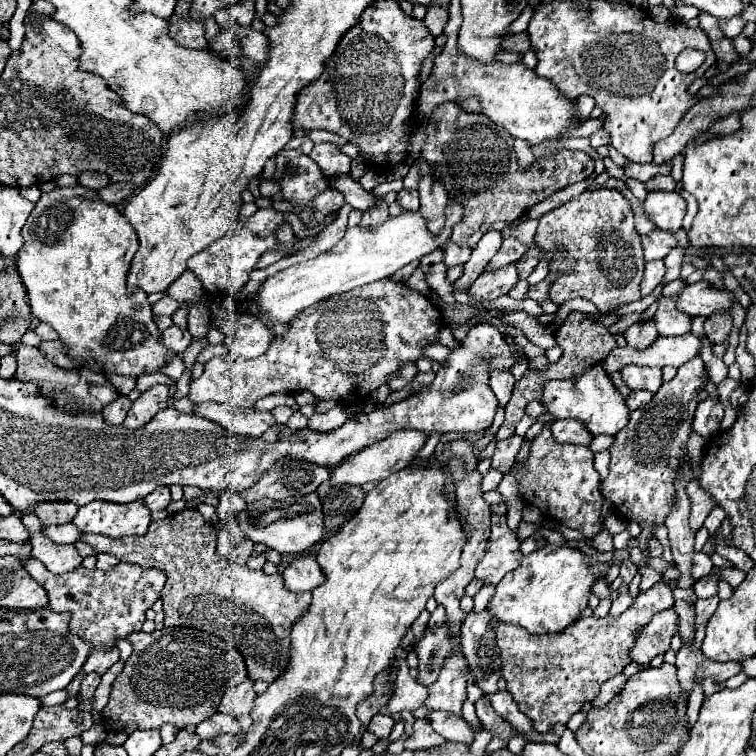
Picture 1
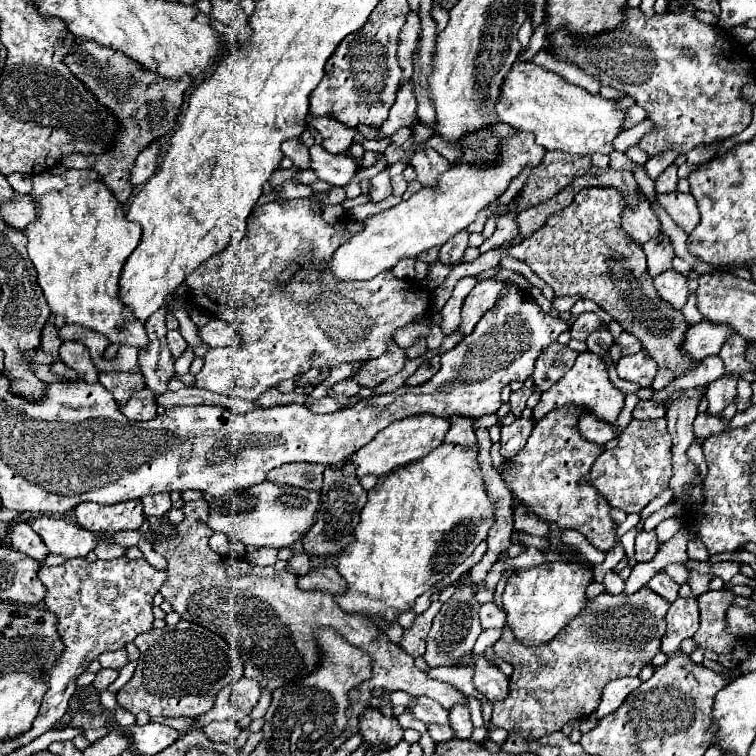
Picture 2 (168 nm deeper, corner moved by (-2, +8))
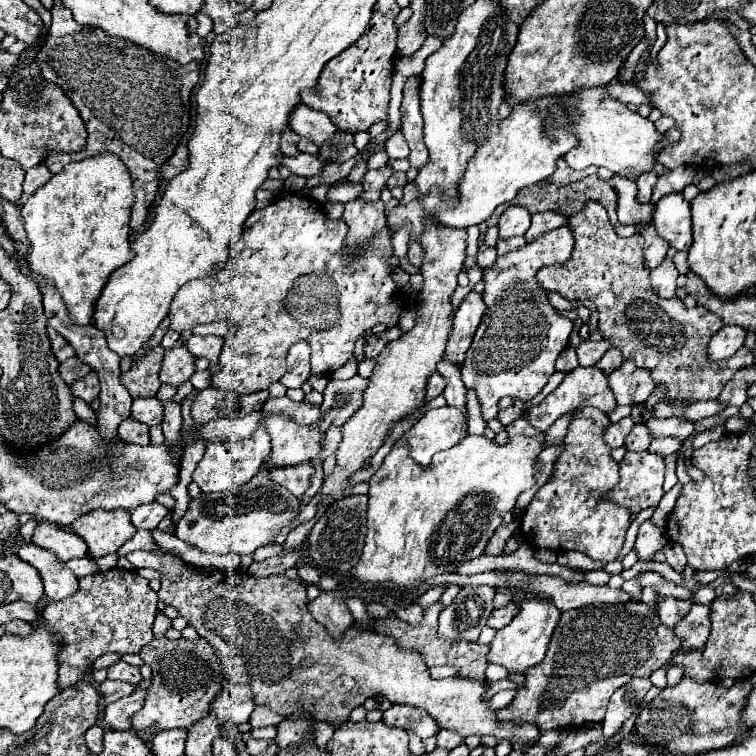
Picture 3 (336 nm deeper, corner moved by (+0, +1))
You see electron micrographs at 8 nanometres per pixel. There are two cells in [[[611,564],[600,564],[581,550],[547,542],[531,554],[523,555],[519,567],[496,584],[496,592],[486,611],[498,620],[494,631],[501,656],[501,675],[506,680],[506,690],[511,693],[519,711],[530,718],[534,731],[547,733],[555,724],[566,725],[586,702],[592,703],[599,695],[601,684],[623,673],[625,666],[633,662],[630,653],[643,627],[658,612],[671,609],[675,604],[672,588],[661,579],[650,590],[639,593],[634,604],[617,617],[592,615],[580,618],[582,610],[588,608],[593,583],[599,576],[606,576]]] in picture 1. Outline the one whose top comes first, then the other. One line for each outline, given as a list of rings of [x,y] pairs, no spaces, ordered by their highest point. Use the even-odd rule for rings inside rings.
[[[547,542],[531,554],[523,555],[519,567],[496,584],[496,592],[486,611],[498,621],[525,628],[529,634],[558,634],[576,622],[582,610],[588,608],[593,583],[599,576],[606,576],[611,564],[600,564],[581,550]]]
[[[661,579],[650,590],[639,593],[634,604],[621,615],[579,618],[558,634],[534,635],[520,626],[497,622],[494,631],[501,656],[501,675],[507,683],[506,690],[511,693],[519,711],[530,718],[534,731],[547,733],[555,724],[566,725],[573,714],[583,709],[586,702],[592,703],[599,695],[601,684],[623,673],[625,666],[633,662],[630,653],[638,633],[641,633],[643,627],[647,626],[658,612],[673,608],[675,600],[671,590],[667,581]]]

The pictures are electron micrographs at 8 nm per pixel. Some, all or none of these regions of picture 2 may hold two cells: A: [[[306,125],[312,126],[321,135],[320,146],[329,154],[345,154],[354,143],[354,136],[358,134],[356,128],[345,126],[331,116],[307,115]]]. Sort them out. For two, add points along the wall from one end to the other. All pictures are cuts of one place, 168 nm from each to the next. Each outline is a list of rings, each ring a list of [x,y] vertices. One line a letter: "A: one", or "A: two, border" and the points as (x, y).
A: one

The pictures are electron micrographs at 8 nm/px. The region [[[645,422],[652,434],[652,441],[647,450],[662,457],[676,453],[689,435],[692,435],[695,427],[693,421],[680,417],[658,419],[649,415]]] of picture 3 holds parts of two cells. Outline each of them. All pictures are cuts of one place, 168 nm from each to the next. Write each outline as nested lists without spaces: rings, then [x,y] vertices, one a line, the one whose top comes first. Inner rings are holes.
[[[649,415],[645,422],[648,431],[652,434],[652,439],[659,439],[660,437],[679,439],[680,446],[685,443],[689,435],[692,435],[691,433],[693,433],[695,427],[693,421],[680,417],[658,419]]]
[[[660,437],[659,439],[652,439],[647,450],[653,454],[661,455],[662,457],[668,457],[669,455],[676,453],[679,448],[679,439]]]

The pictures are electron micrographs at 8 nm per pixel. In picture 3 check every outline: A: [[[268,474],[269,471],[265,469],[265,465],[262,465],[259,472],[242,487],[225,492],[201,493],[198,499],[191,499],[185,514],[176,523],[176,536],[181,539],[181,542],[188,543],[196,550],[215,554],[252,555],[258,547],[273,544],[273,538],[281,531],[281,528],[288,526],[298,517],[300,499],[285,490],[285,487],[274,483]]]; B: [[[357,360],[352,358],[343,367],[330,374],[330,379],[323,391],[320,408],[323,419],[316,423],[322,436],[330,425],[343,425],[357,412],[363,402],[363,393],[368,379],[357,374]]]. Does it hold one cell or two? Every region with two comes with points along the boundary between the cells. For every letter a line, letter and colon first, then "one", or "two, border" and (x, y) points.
A: one
B: two, border (357, 374), (345, 380), (330, 378)

